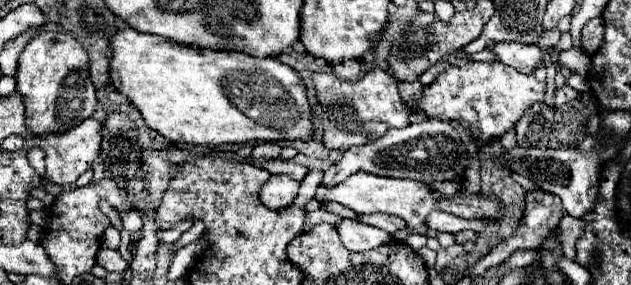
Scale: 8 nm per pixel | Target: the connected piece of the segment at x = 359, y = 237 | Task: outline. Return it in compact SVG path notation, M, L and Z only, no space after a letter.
M341 219L337 229L339 229L343 245L349 251L371 251L391 241L391 233L371 227L371 225L357 223L353 219Z

